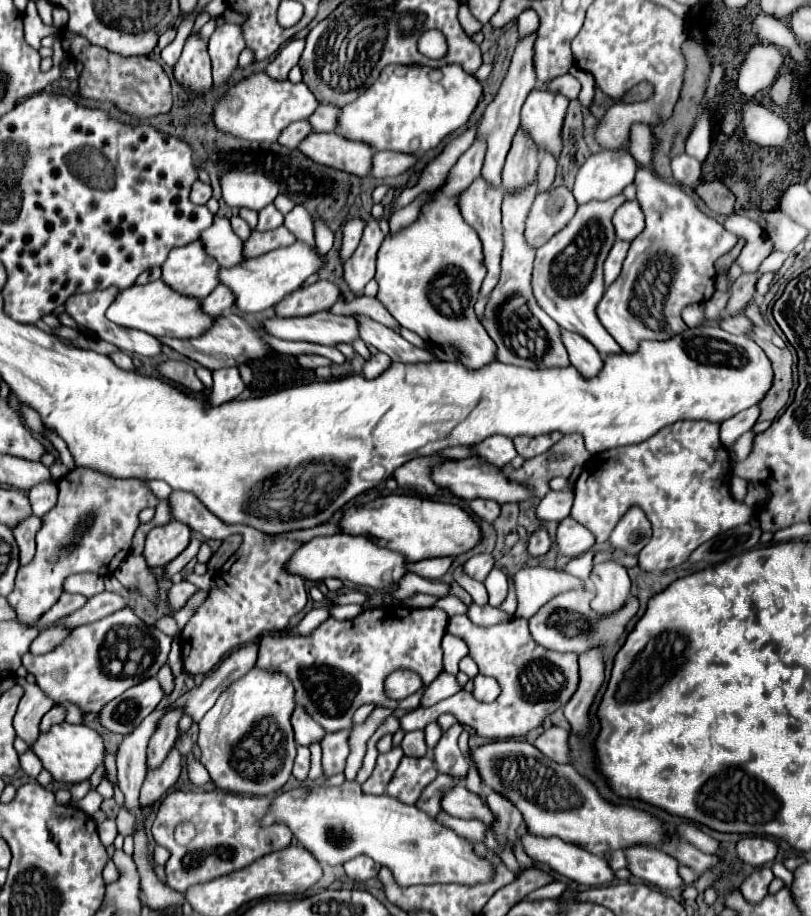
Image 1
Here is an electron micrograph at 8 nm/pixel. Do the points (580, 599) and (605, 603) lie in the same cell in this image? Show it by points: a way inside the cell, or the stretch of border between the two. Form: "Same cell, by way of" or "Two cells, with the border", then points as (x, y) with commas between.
Two cells, with the border (591, 588), (595, 591), (595, 597), (592, 599), (590, 607), (599, 616), (612, 616), (625, 606)

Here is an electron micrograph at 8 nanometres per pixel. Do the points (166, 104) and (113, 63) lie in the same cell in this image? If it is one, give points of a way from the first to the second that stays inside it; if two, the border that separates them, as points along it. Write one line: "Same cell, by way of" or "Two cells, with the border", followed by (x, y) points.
Same cell, by way of (151, 98), (144, 91), (118, 81)

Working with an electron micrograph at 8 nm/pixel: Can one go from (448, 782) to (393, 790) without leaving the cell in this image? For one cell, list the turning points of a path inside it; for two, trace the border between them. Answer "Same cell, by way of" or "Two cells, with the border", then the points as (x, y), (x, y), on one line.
Two cells, with the border (417, 806), (424, 789), (432, 781), (435, 781), (439, 773)

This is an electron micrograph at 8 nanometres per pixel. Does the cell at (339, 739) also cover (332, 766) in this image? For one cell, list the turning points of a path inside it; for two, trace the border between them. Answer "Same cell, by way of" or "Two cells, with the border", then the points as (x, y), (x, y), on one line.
Same cell, by way of (326, 750)

